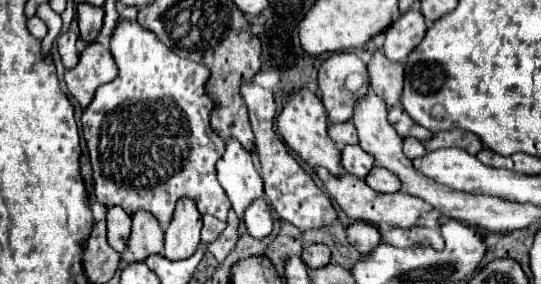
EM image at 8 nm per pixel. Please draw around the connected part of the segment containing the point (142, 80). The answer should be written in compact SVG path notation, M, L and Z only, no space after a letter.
M118 19L110 37L110 51L120 69L120 75L96 89L92 103L82 113L82 131L92 159L92 179L96 199L110 207L120 205L128 215L138 209L150 211L162 227L172 219L174 205L180 197L192 197L202 215L212 215L226 221L230 199L216 179L214 165L222 157L224 141L210 127L212 99L204 93L208 79L206 67L190 59L178 57L170 51L152 31L144 29L138 21Z

